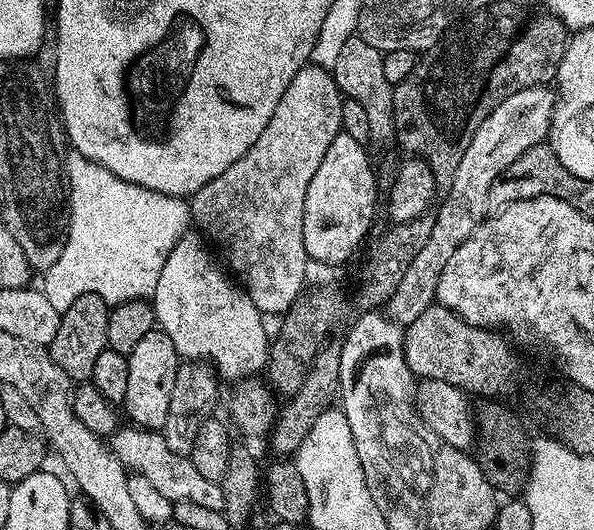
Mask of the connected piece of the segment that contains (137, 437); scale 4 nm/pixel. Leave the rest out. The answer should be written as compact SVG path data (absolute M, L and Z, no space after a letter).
M127 424L111 435L107 445L113 451L113 455L125 466L126 471L143 476L150 481L156 490L163 492L163 496L167 496L169 502L195 500L195 504L224 511L225 501L220 482L207 480L207 476L201 475L195 469L192 457L173 452L160 432L143 430L140 426Z

